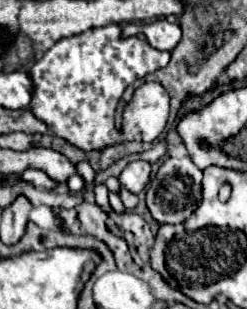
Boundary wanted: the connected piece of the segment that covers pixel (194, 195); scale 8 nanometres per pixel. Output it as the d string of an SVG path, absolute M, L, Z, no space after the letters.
M169 157L159 167L155 179L147 187L147 207L155 221L159 223L181 223L185 221L201 203L201 177L203 171L191 161L191 157Z

